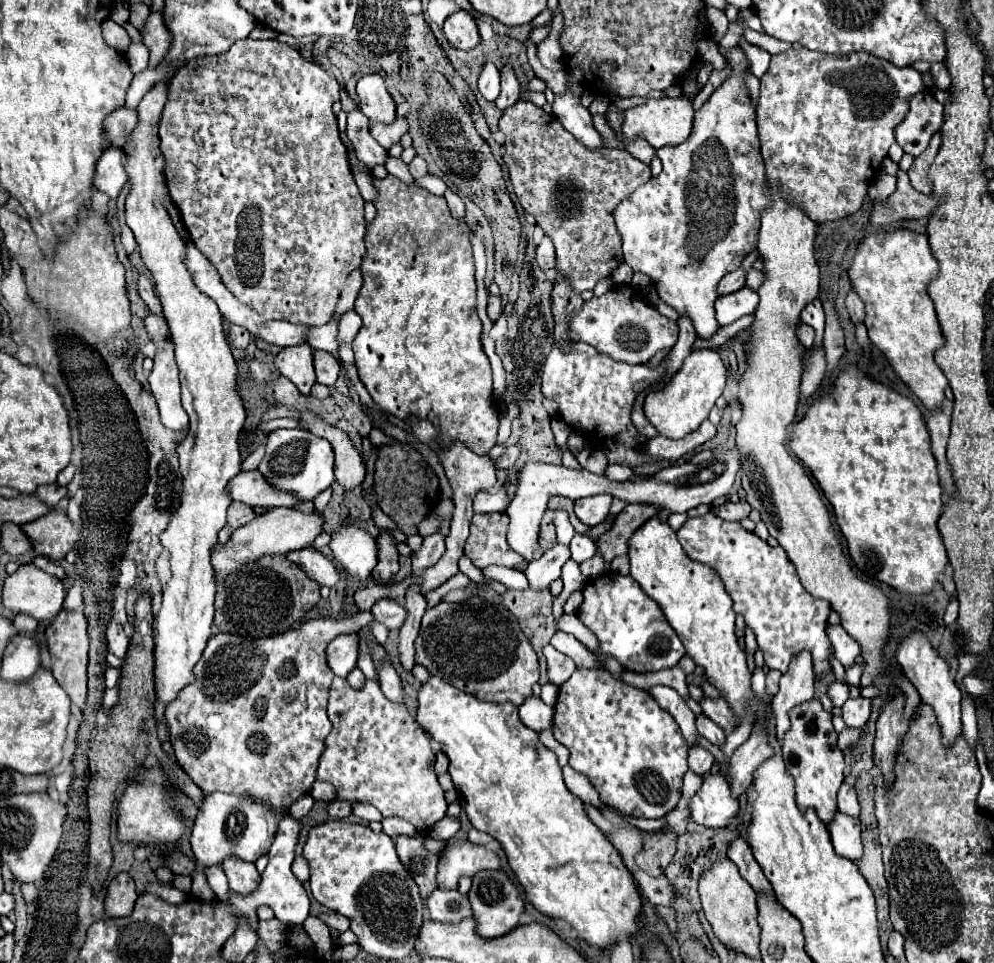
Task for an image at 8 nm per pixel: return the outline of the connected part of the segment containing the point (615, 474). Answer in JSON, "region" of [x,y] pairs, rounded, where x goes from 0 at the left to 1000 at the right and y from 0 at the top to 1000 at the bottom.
{"region":[[[612,483],[610,489],[608,489],[608,495],[614,497],[614,499],[630,499],[636,493],[638,493],[636,487],[630,485],[630,483]]]}

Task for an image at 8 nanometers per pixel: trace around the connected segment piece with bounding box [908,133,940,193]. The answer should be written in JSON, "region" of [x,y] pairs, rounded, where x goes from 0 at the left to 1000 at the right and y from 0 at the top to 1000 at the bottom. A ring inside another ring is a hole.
{"region":[[[942,138],[934,151],[934,155],[924,161],[918,169],[918,173],[913,175],[913,184],[915,184],[915,190],[922,198],[926,200],[936,200],[936,184],[934,184],[934,175],[936,175],[936,169],[940,167],[940,161],[946,153],[946,138]]]}

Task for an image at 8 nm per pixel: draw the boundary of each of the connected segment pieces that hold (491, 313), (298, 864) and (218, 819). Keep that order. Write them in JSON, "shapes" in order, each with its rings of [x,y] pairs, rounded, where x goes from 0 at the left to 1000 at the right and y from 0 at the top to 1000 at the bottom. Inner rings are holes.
{"shapes":[[[[491,306],[491,329],[495,333],[499,333],[503,329],[503,325],[505,325],[505,313],[503,313],[503,308]]],[[[304,888],[296,892],[296,896],[294,896],[294,907],[296,907],[304,917],[311,914],[312,909],[310,909],[310,907],[312,907],[312,902],[310,894],[308,894]]],[[[211,823],[205,828],[205,834],[201,838],[201,844],[195,853],[193,859],[193,869],[191,869],[191,877],[197,890],[197,904],[193,909],[193,929],[201,936],[212,937],[217,934],[216,927],[205,911],[205,902],[209,898],[217,898],[223,896],[227,890],[235,888],[243,894],[258,894],[262,888],[268,888],[280,855],[284,853],[284,848],[288,846],[288,842],[280,842],[280,846],[268,842],[262,834],[256,834],[252,830],[243,830],[237,826],[227,826],[227,823]]]]}

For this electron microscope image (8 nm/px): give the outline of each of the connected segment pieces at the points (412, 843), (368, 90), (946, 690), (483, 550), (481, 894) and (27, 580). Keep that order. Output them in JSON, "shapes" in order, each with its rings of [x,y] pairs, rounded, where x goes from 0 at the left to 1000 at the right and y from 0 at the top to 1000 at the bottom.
{"shapes":[[[[423,865],[416,867],[416,869],[402,867],[398,871],[398,884],[400,884],[400,890],[402,890],[404,898],[408,900],[408,904],[412,904],[419,919],[423,921],[425,934],[429,934],[441,921],[439,919],[441,890],[437,890],[435,886],[431,886],[427,882]]],[[[380,76],[366,78],[358,88],[358,97],[360,97],[360,113],[372,126],[390,130],[398,124],[396,105],[386,88],[386,82]]],[[[918,657],[911,666],[905,668],[903,674],[903,688],[907,691],[907,697],[911,705],[924,715],[928,730],[936,732],[942,740],[944,753],[948,757],[948,774],[956,778],[960,774],[960,767],[968,761],[968,747],[966,747],[966,732],[968,732],[968,720],[960,709],[960,703],[956,701],[954,688],[944,680],[944,676],[934,668],[934,664],[928,657]]],[[[509,533],[477,535],[467,576],[481,591],[489,591],[491,587],[507,587],[513,591],[521,591],[527,585],[527,578],[513,570],[509,562],[509,551],[511,551]]],[[[483,904],[481,909],[477,909],[471,931],[475,938],[477,952],[481,956],[479,967],[481,967],[481,971],[485,971],[489,975],[505,973],[511,967],[515,967],[521,961],[523,950],[527,948],[527,936],[523,931],[519,919],[511,913],[511,909],[507,904]]],[[[32,585],[22,587],[4,603],[4,628],[14,637],[28,637],[38,645],[52,645],[62,632],[64,603]]]]}

